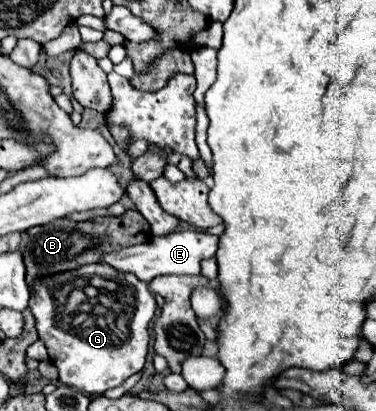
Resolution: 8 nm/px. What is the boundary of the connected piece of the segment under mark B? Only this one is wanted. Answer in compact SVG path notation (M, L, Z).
M127 209L119 217L95 217L87 221L71 221L71 219L57 219L49 225L33 227L27 231L25 247L25 267L27 267L27 281L39 275L51 275L59 271L77 269L87 263L97 263L105 253L125 249L129 245L147 243L149 241L149 223L145 217L133 209Z

